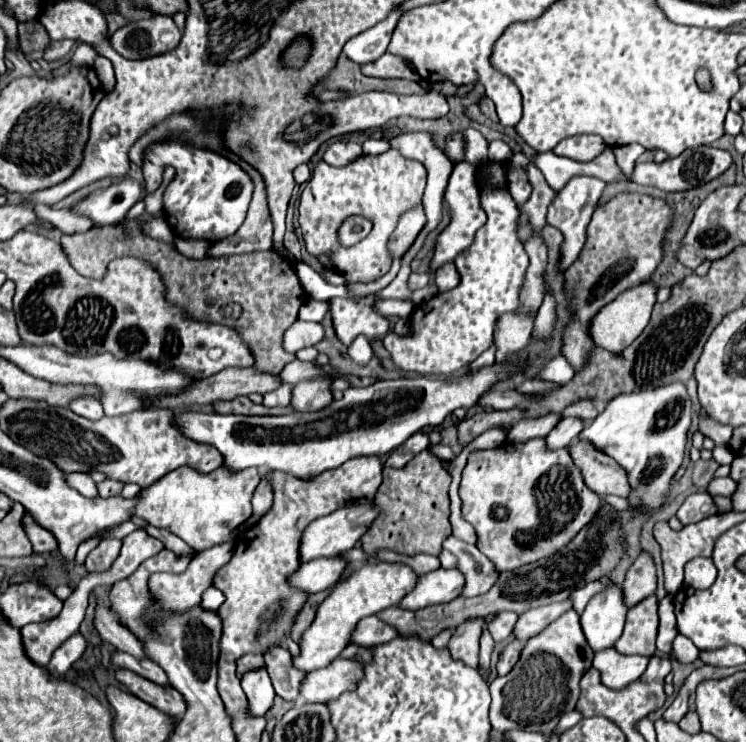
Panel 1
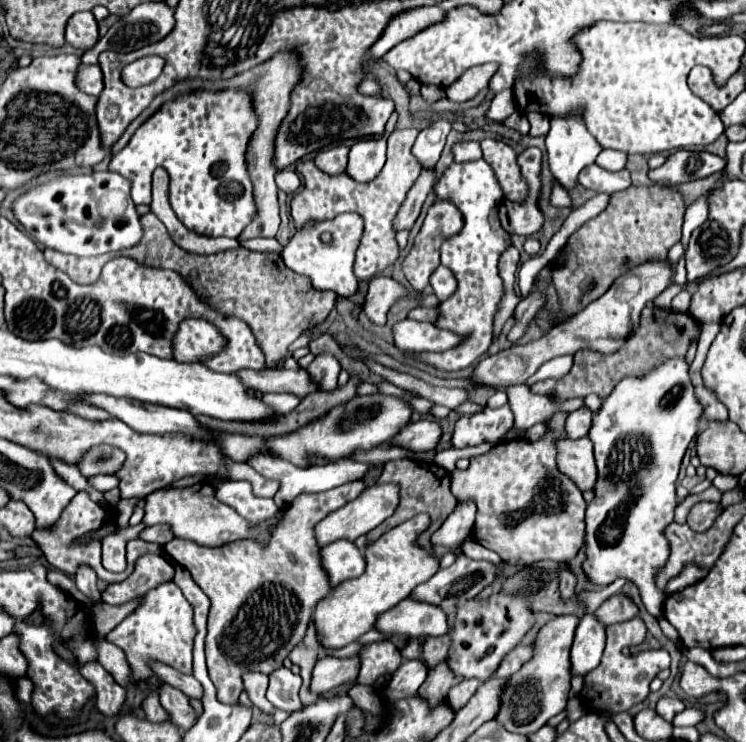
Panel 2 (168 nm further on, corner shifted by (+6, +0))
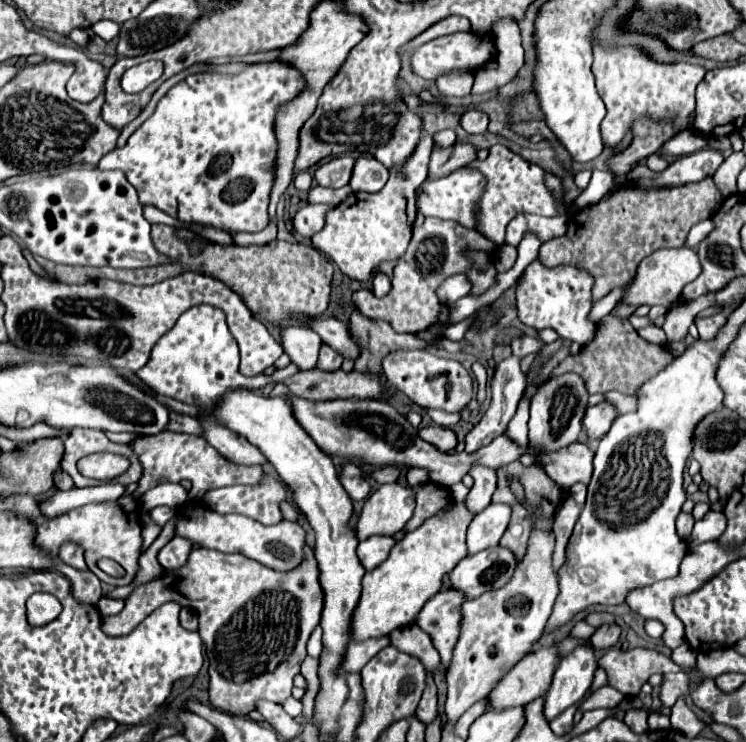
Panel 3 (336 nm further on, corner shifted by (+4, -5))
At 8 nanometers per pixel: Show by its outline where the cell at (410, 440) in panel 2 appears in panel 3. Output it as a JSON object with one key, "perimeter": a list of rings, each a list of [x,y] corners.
{"perimeter":[[[432,425],[432,427],[424,427],[418,431],[418,435],[428,441],[430,445],[434,445],[438,451],[446,453],[446,451],[452,451],[456,447],[456,435],[452,429],[446,429],[446,427],[440,427],[440,425]]]}

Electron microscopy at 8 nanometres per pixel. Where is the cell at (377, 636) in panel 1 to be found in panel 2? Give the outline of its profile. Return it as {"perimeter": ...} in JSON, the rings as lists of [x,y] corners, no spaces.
{"perimeter":[[[406,598],[378,618],[376,630],[384,634],[406,634],[410,638],[436,638],[448,632],[448,620],[446,612],[442,612],[438,606]]]}

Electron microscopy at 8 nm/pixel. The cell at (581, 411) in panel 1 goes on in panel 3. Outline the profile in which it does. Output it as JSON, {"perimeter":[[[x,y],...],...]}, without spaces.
{"perimeter":[[[608,391],[608,393],[606,393],[606,401],[612,403],[618,413],[632,411],[632,407],[636,407],[636,399],[634,399],[634,397],[622,395],[622,393],[616,393],[616,391]]]}

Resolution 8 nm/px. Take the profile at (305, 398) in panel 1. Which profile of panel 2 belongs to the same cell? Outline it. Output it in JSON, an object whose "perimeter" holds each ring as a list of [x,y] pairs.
{"perimeter":[[[322,352],[318,354],[310,366],[306,368],[310,372],[310,376],[314,378],[314,382],[320,382],[322,390],[334,390],[336,388],[336,382],[338,382],[338,372],[340,372],[340,364],[338,360],[328,354],[328,352]]]}

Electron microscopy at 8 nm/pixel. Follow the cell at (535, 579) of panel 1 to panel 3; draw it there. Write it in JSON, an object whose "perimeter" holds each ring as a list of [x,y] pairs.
{"perimeter":[[[428,671],[428,677],[426,677],[426,689],[422,693],[422,699],[420,699],[420,705],[418,705],[418,711],[416,715],[420,715],[420,719],[424,719],[424,723],[428,725],[434,717],[436,717],[436,701],[438,701],[438,689],[436,689],[436,683],[434,683],[434,675]]]}

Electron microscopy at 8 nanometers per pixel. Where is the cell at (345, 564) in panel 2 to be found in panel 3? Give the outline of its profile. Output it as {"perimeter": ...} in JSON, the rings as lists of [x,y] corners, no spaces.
{"perimeter":[[[374,535],[374,537],[360,541],[356,555],[358,555],[362,567],[366,571],[372,571],[376,565],[380,565],[388,557],[394,543],[396,541],[392,537],[384,537],[384,535]]]}

